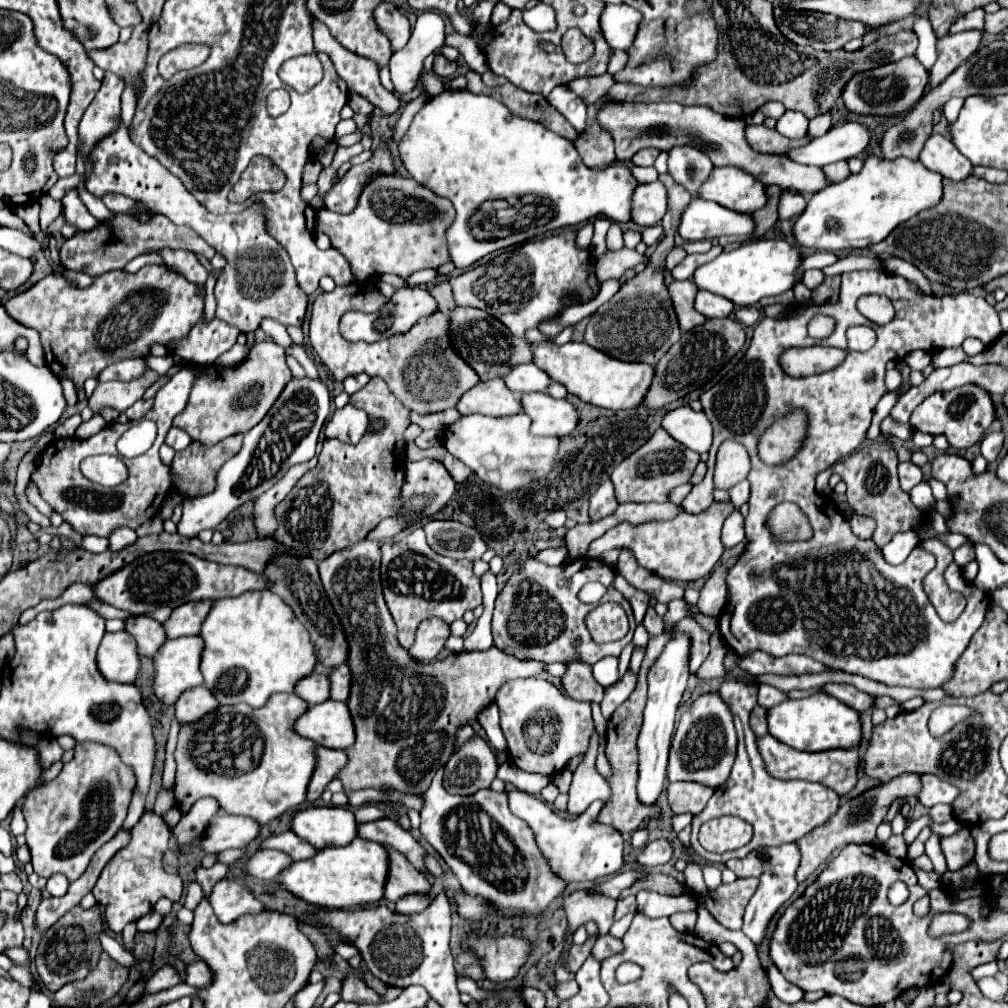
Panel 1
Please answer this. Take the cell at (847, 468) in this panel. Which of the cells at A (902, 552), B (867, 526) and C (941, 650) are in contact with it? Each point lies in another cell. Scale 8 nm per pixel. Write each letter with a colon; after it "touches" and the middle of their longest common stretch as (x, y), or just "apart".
A: touches (895, 534)
B: touches (871, 518)
C: touches (830, 468)

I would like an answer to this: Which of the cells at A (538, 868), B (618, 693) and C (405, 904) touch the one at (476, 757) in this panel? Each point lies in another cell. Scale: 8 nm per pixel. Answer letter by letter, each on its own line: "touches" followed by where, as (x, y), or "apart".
A: touches (462, 794)
B: apart
C: apart

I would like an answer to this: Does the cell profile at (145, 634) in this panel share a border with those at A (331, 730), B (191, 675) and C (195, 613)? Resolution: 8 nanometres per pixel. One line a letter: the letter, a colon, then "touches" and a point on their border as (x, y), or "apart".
A: apart
B: touches (159, 648)
C: touches (164, 631)

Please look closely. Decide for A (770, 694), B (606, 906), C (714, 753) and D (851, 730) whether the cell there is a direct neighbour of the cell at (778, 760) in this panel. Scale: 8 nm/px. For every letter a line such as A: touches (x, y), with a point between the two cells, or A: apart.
A: apart
B: apart
C: apart
D: touches (808, 751)

